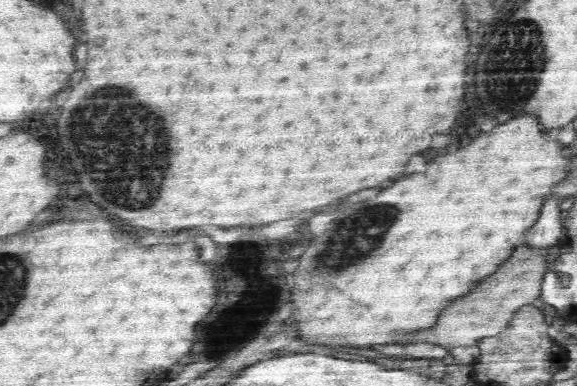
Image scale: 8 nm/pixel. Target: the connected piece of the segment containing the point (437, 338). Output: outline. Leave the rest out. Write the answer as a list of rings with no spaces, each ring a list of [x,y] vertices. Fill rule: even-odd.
[[[520,245],[512,253],[512,257],[502,263],[496,275],[490,275],[472,293],[460,297],[456,303],[446,307],[436,327],[422,331],[420,335],[414,335],[410,341],[402,341],[400,345],[424,341],[424,343],[434,343],[442,347],[458,347],[458,345],[472,345],[482,337],[492,337],[504,331],[520,307],[537,303],[541,299],[543,279],[548,272],[546,257],[548,257],[548,248],[534,252],[532,247]]]

